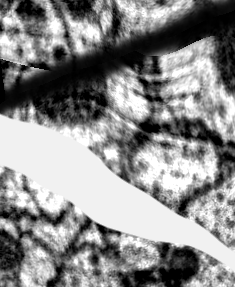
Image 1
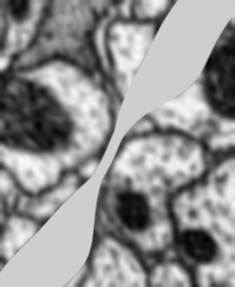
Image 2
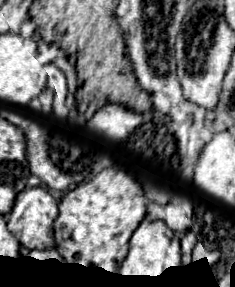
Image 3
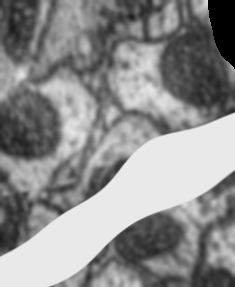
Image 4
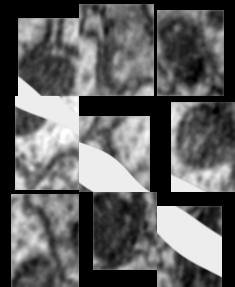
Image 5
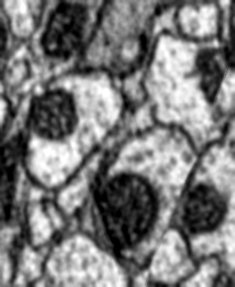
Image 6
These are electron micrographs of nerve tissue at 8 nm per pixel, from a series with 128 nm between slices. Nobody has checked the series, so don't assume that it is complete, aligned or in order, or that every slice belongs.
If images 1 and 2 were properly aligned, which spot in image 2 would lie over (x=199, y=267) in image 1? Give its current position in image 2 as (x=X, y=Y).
(x=214, y=249)

